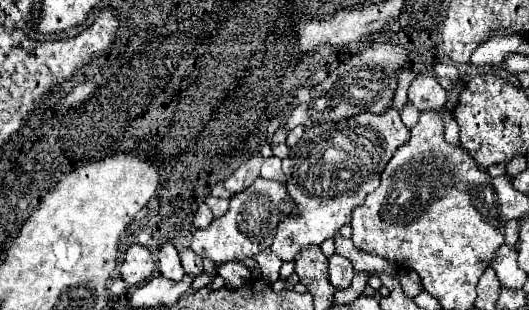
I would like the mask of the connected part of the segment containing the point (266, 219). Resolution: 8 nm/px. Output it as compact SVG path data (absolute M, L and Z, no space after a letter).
M258 178L254 182L254 186L250 186L246 192L240 192L238 196L234 196L230 200L230 208L222 218L212 220L210 228L194 232L192 250L202 258L212 260L214 266L222 266L230 260L240 260L242 262L246 258L252 258L252 256L264 252L272 244L276 226L278 226L280 216L282 216L282 212L278 210L278 204L286 196L288 194L286 194L284 184L274 182L274 180Z

